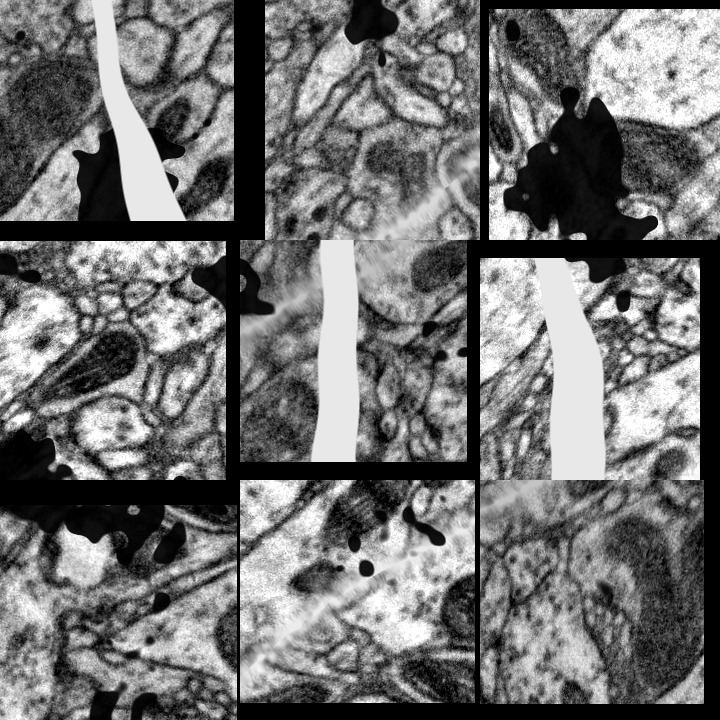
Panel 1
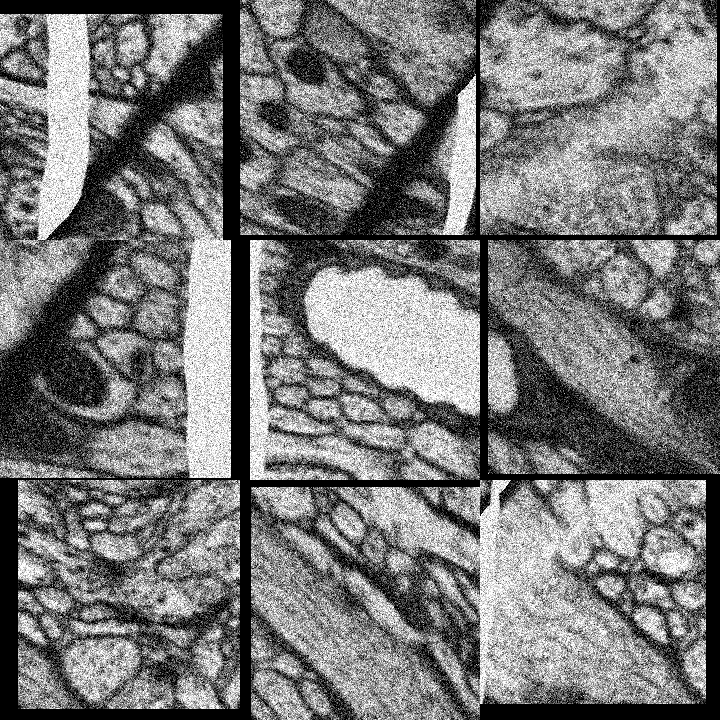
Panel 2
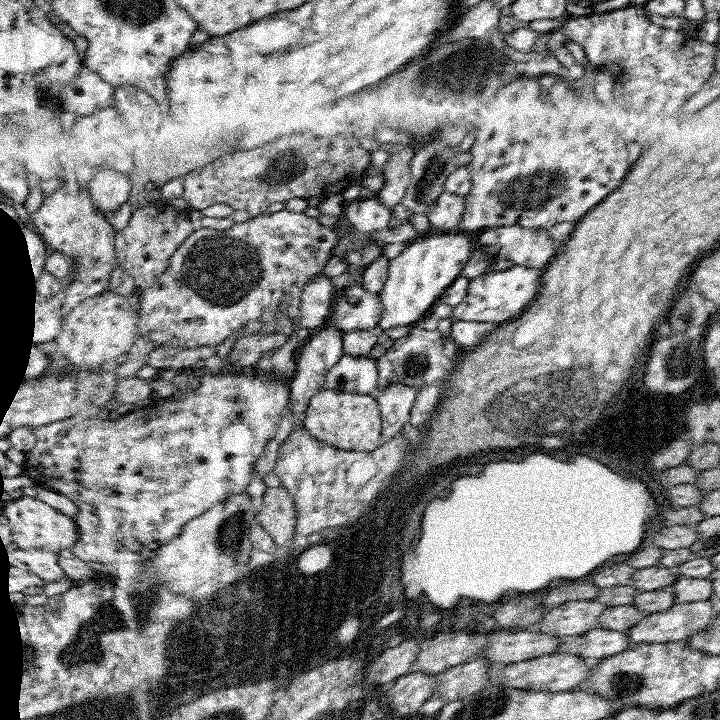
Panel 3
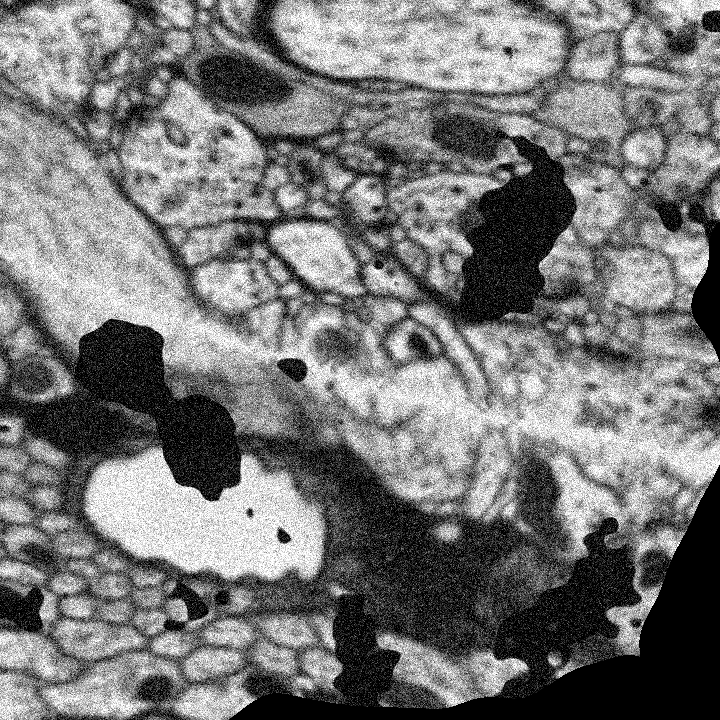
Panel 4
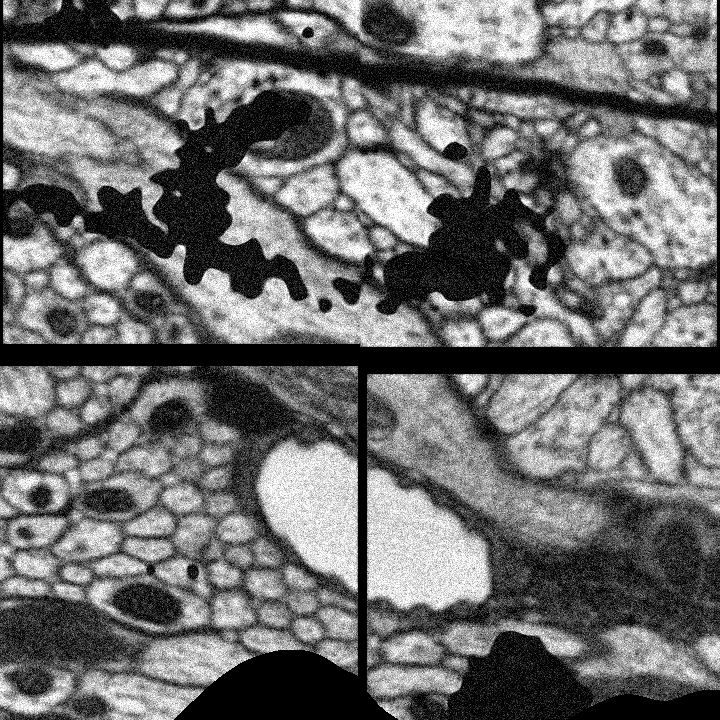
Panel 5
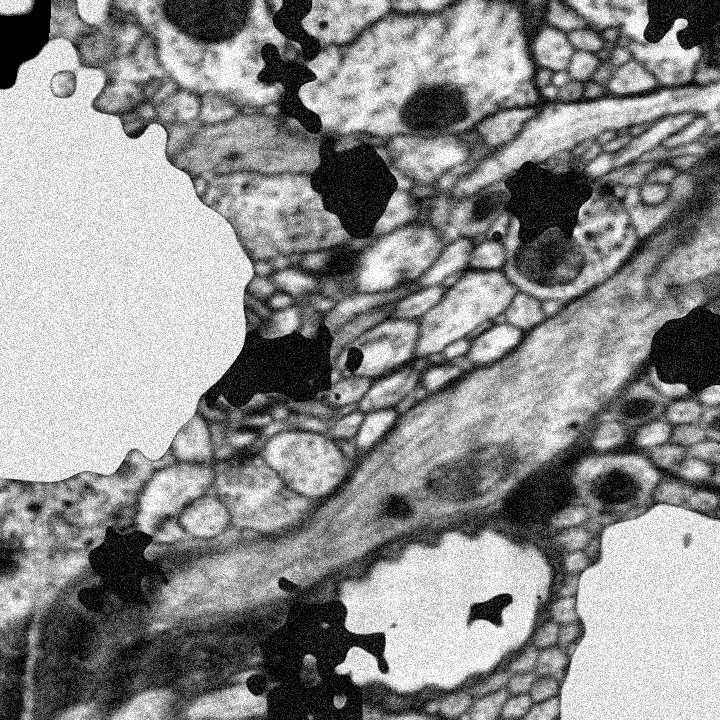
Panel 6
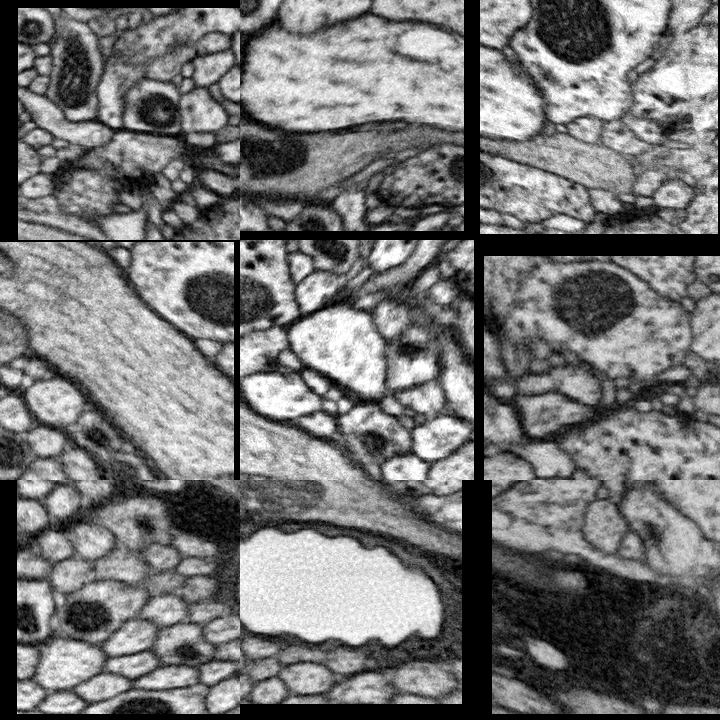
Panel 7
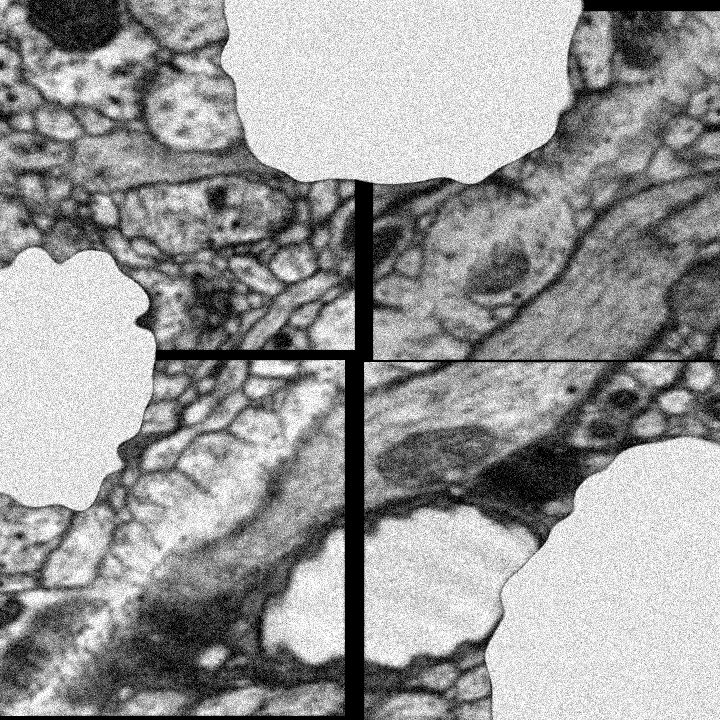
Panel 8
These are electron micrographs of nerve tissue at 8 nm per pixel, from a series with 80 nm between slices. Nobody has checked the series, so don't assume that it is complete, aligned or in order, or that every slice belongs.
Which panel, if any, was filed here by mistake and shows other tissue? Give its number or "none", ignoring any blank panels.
1

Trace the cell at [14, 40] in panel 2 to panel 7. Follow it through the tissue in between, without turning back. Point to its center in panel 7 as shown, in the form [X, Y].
[125, 64]

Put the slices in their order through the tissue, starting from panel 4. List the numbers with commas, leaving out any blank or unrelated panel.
4, 3, 7, 8, 5, 6, 2

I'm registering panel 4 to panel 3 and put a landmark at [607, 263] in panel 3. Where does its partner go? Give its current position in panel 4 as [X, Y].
[135, 288]

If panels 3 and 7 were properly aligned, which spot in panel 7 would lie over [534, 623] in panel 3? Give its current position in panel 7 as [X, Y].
[329, 673]

